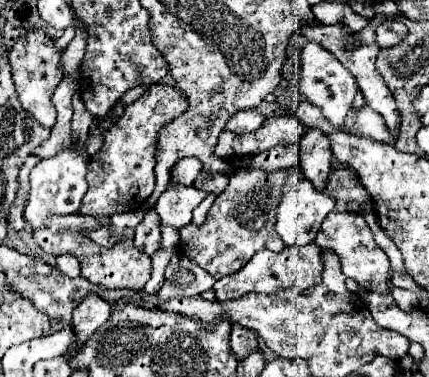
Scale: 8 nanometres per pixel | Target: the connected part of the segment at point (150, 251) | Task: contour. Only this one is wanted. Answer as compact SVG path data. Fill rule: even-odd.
M150 209L144 217L144 221L136 227L136 235L134 235L134 245L138 251L146 253L146 255L154 255L158 251L158 245L162 241L160 235L160 225L158 225L158 213L154 209Z

